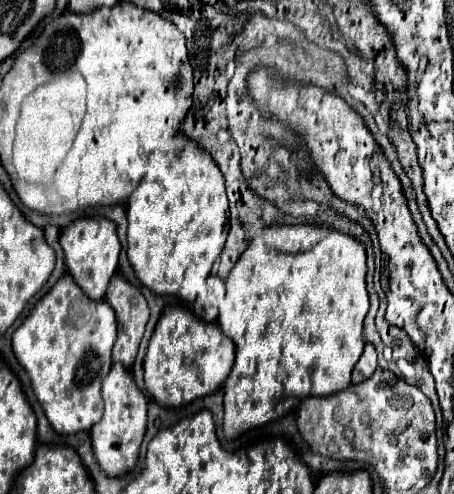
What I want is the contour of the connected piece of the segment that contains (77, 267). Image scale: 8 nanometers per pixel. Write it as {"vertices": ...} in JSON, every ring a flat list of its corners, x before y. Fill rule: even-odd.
{"vertices":[[82,217,70,223,60,233,60,245,64,251,66,267,76,285,88,293,94,301,102,301,110,277,118,269,118,255,120,255,120,241,116,235,116,225,106,217]]}

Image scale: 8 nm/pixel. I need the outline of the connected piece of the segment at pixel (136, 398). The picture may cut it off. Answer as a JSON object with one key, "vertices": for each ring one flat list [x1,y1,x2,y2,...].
{"vertices":[[112,365,108,377,102,383,102,399,104,399,104,415,100,423,92,427,92,451,100,469,108,477,122,477,132,471,138,463,140,443,146,431,146,397,136,387,132,373,124,369,124,365]]}

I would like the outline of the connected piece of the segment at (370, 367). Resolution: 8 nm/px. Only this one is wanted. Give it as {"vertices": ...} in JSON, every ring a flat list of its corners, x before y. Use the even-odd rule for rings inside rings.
{"vertices":[[366,343,362,357,358,359,358,363,354,365,354,373,352,373,352,383,358,384,360,381,366,381,374,375,374,371,378,369,376,363,376,349,372,343]]}

